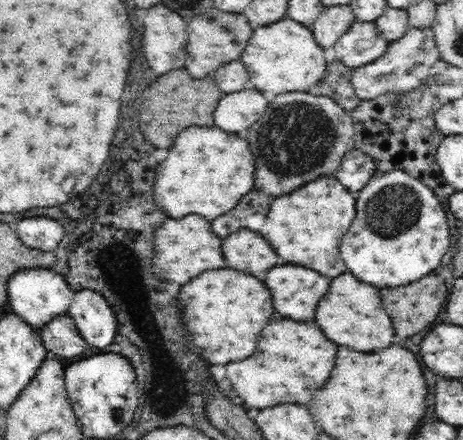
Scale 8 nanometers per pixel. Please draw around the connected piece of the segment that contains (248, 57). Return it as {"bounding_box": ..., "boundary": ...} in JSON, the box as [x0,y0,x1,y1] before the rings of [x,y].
{"bounding_box":[241,16,326,97],"boundary":[[[286,16],[278,22],[253,29],[241,61],[249,74],[249,86],[273,97],[290,92],[314,92],[326,74],[324,49],[313,38],[312,29]]]}

